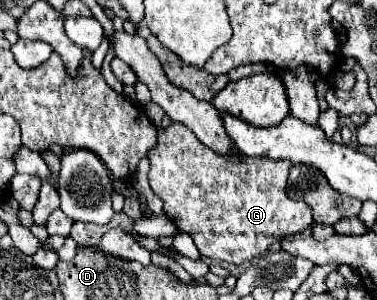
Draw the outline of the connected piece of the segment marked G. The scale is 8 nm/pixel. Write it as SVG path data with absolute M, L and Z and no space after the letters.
M172 122L168 128L158 128L158 142L146 152L150 162L150 188L162 198L164 214L176 224L180 232L192 236L202 256L224 260L230 264L242 264L266 252L274 240L292 238L314 224L314 216L306 202L292 200L286 192L286 178L292 168L292 162L272 160L272 158L246 158L238 154L238 148L232 144L228 158L214 154L214 150L202 146L194 132L178 122Z

